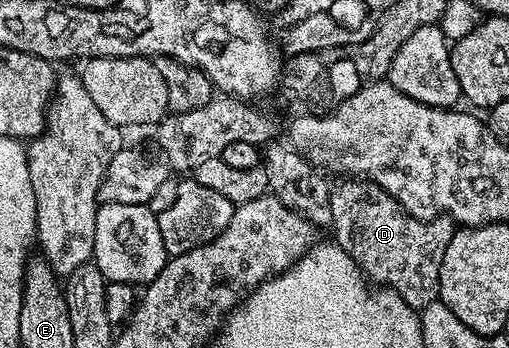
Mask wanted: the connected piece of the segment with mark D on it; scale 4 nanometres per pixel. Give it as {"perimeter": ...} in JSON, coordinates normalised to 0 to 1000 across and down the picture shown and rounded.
{"perimeter":[[[682,506],[668,523],[674,523],[668,534],[658,529],[650,540],[650,649],[658,661],[654,684],[670,716],[686,724],[686,736],[713,779],[713,796],[739,825],[780,839],[780,851],[788,851],[788,862],[796,862],[796,874],[804,874],[813,891],[827,894],[847,865],[861,859],[866,747],[874,747],[874,713],[882,713],[882,690],[890,690],[896,641],[876,621],[837,632],[815,626],[794,609],[780,575],[764,563],[764,552],[719,511]]]}

